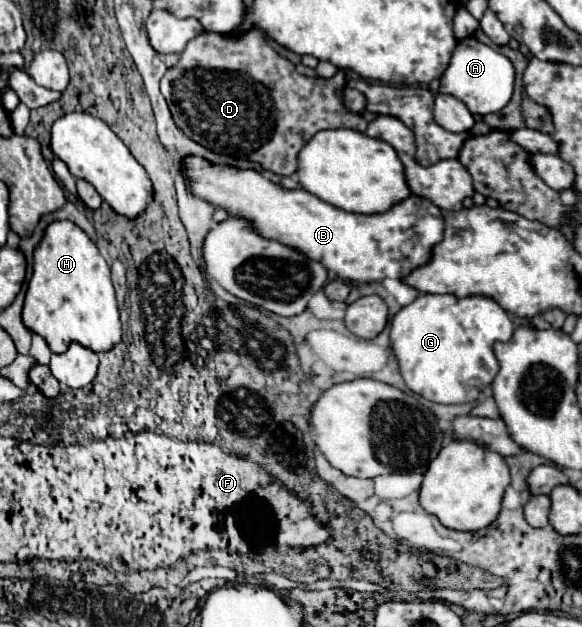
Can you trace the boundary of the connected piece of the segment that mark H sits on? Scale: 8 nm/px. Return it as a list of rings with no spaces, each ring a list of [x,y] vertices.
[[[71,221],[51,223],[41,245],[35,249],[23,323],[41,335],[53,353],[65,353],[71,343],[79,343],[95,353],[107,353],[121,343],[121,315],[109,265],[97,245]]]

